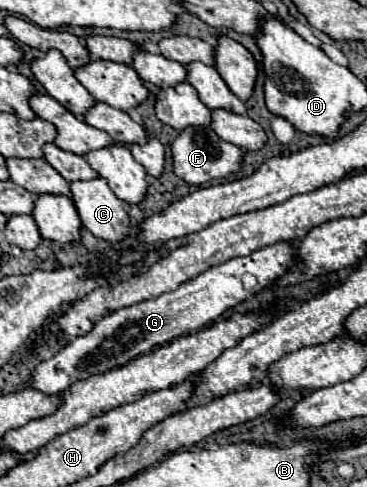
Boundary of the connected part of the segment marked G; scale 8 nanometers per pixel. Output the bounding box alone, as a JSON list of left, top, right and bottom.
[27,242,297,396]

